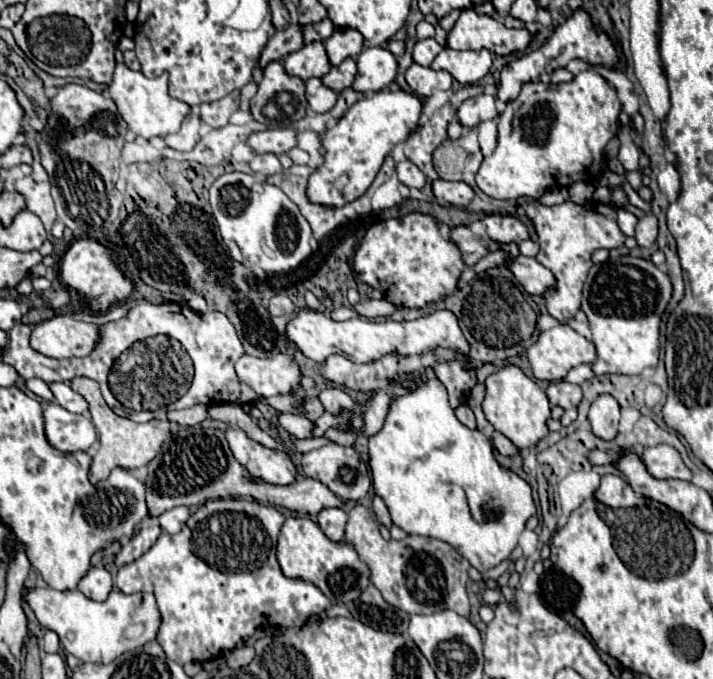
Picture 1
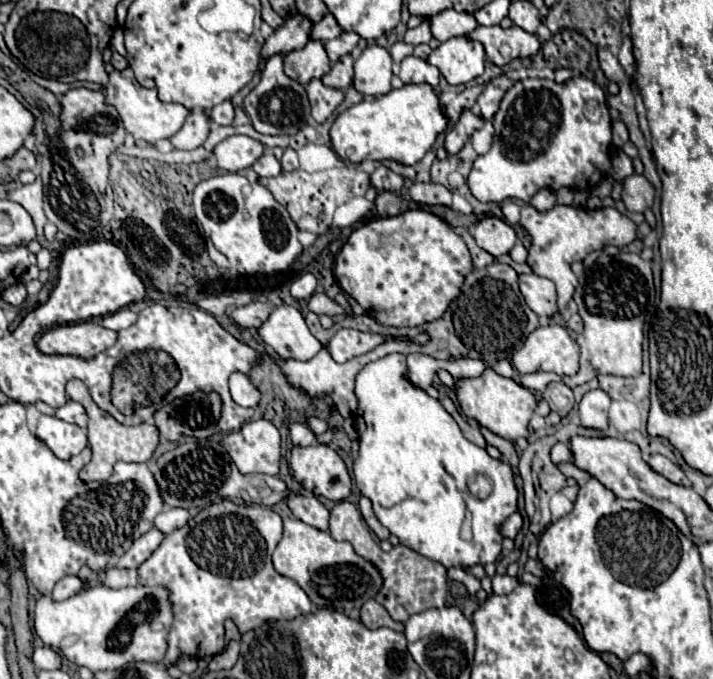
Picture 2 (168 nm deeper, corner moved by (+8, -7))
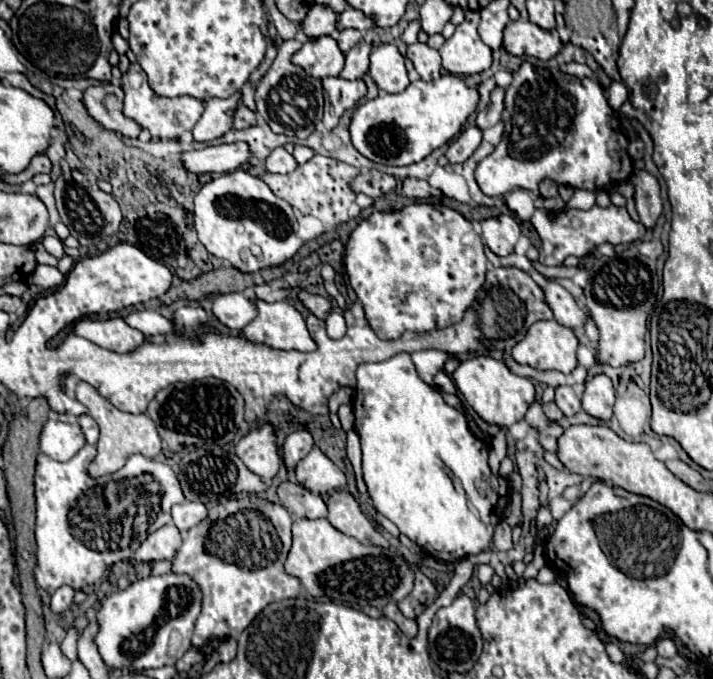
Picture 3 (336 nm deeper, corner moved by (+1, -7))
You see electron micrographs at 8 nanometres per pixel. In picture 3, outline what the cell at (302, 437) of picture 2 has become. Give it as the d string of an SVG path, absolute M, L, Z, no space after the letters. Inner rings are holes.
M299 430L299 432L293 432L285 438L283 442L283 462L287 466L289 472L295 470L297 462L307 456L307 452L313 448L313 438L307 430Z

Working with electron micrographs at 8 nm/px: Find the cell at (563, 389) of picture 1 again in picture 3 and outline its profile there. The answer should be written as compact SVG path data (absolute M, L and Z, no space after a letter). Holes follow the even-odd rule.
M559 386L555 388L555 404L561 408L561 412L569 418L581 410L581 402L575 396L571 386Z

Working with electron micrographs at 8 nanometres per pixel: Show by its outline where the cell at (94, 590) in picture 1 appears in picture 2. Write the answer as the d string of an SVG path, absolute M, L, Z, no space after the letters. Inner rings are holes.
M64 576L64 578L56 584L56 588L54 588L54 592L52 592L52 598L54 598L54 600L66 600L66 598L70 598L70 596L76 596L76 594L84 592L86 588L88 588L88 584L86 584L82 578L78 578L78 576Z

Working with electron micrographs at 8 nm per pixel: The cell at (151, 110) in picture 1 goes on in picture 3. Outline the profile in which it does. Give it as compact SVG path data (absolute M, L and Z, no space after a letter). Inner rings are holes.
M131 64L131 68L123 74L123 92L125 92L125 116L133 118L139 126L147 128L153 138L177 138L185 130L191 130L203 114L203 102L195 100L193 96L179 96L179 98L161 98L157 96L145 78L145 72L139 64Z

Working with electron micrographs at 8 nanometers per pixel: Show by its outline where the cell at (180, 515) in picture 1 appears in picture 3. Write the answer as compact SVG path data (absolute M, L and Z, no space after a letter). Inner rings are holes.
M185 502L185 504L179 504L171 510L173 514L173 522L175 526L185 532L189 528L193 528L195 524L199 524L201 520L207 518L207 508L199 502Z

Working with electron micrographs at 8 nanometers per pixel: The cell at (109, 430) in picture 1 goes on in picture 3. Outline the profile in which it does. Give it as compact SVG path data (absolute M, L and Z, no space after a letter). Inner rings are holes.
M87 382L77 384L75 396L81 404L87 406L89 416L99 424L99 430L101 430L99 442L97 442L97 456L89 464L89 474L93 478L117 472L127 462L127 458L133 454L143 454L147 458L155 458L161 452L161 438L157 434L153 420L147 414L125 414L125 412L117 410L109 400L99 396L99 392Z

